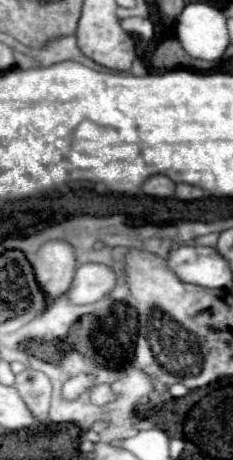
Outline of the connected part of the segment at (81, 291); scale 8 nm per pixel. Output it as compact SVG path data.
M86 263L78 267L66 297L74 305L88 305L110 293L114 285L116 285L116 277L108 265Z

